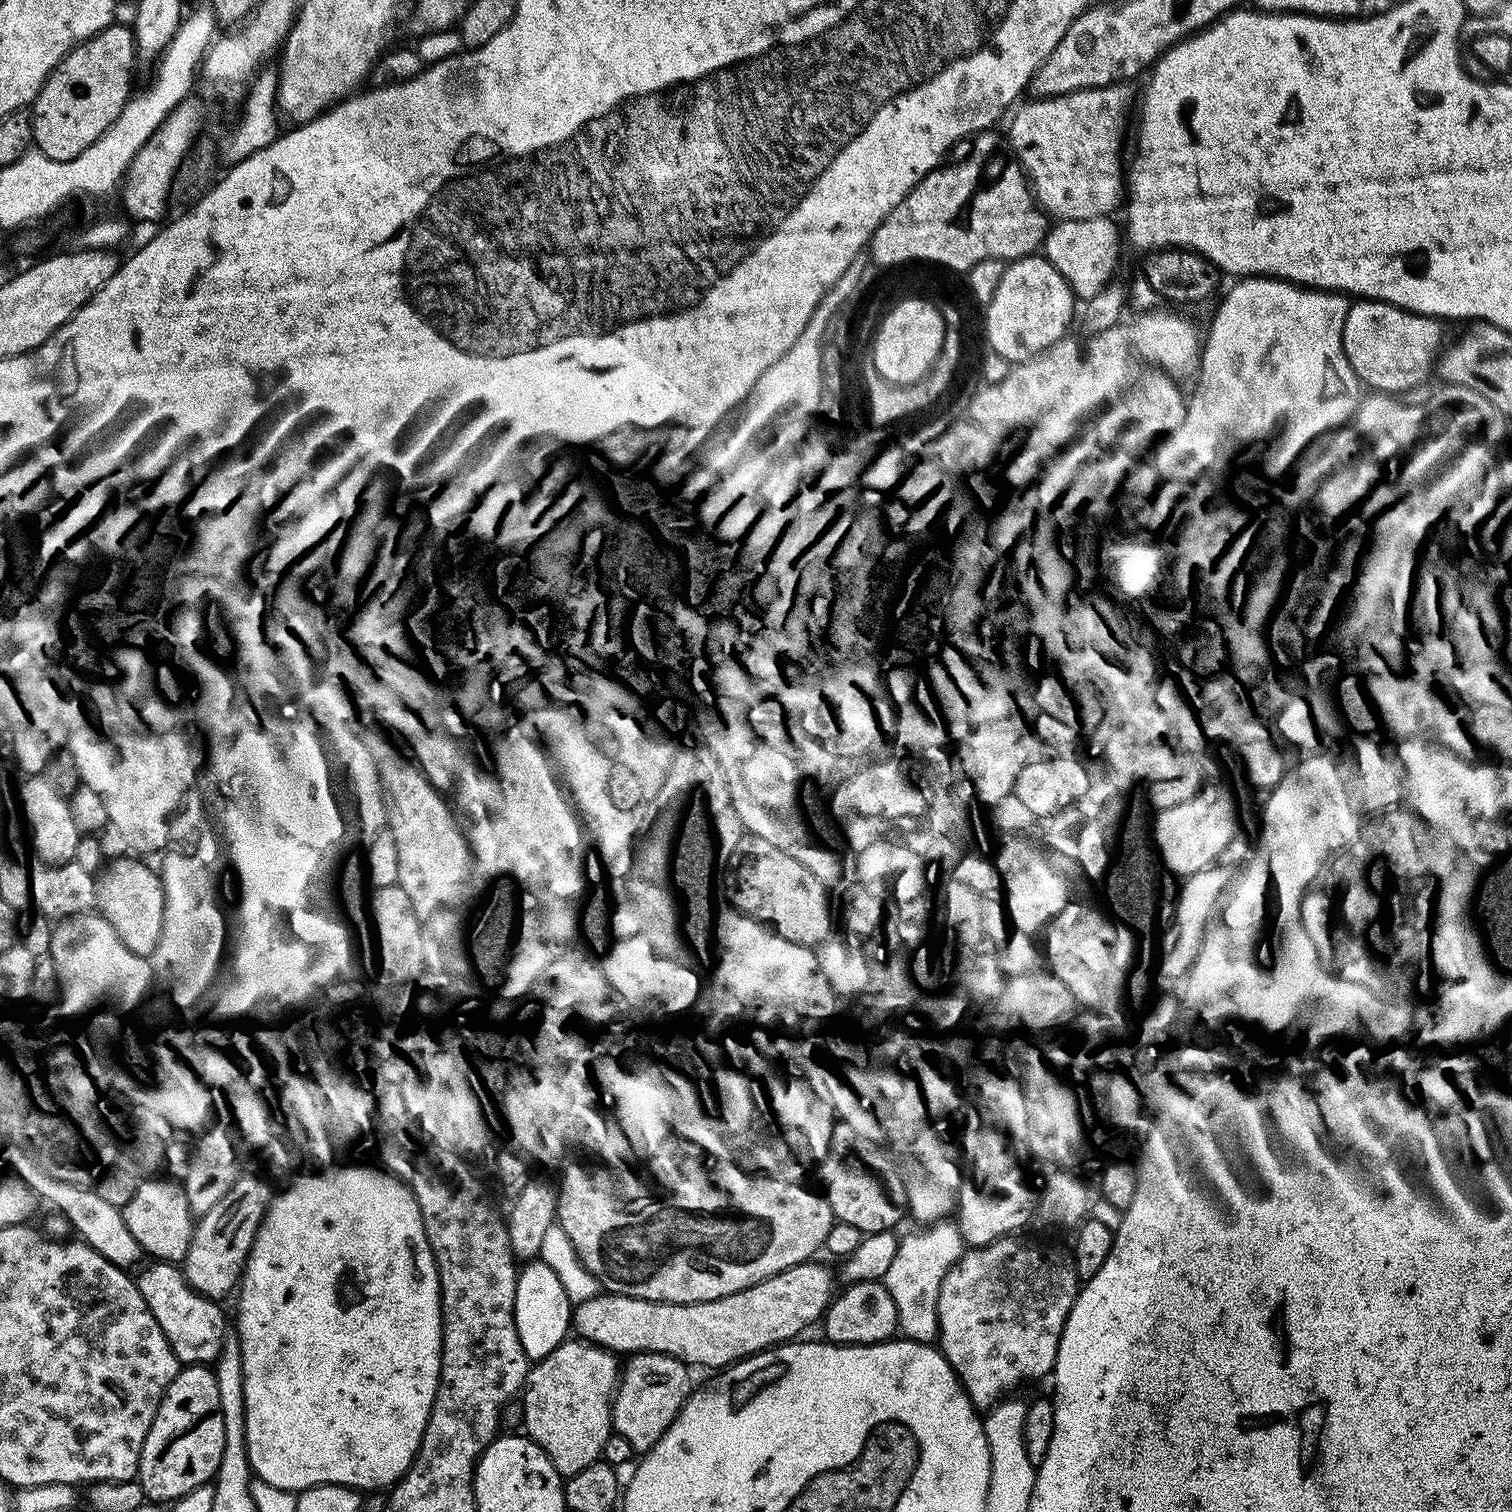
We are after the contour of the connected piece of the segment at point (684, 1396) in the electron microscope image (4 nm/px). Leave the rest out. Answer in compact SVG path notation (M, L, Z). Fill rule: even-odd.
M633 1352L623 1361L612 1402L612 1431L629 1440L633 1453L650 1451L658 1438L666 1434L674 1418L678 1418L682 1406L694 1391L688 1372L689 1365L657 1352Z

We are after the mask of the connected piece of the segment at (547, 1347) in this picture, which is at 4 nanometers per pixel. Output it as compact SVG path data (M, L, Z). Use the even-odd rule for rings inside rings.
M533 1259L519 1269L516 1278L516 1325L522 1350L528 1355L529 1361L541 1360L566 1339L573 1311L574 1305L568 1299L566 1290L562 1290L558 1274L554 1274L554 1270L550 1270L543 1260Z

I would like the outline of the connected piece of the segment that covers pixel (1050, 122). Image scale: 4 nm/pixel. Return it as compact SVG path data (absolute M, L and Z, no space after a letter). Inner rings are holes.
M1121 82L1105 88L1083 88L1045 100L1032 98L1029 104L1021 103L1011 113L1008 136L1006 132L1007 147L1024 169L1036 203L1049 217L1057 221L1098 218L1112 216L1115 208L1121 207L1126 196L1126 164L1123 159L1120 161L1120 151L1124 148L1124 119L1134 108L1132 87L1131 83Z

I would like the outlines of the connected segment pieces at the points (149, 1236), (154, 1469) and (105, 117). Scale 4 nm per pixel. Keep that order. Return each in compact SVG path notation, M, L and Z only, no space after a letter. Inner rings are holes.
M171 1178L164 1180L141 1179L134 1198L126 1202L123 1208L126 1230L134 1234L134 1242L138 1242L141 1253L148 1252L156 1262L183 1261L186 1250L190 1250L190 1238L194 1227L194 1217L190 1210L190 1202L186 1202L186 1190L183 1183Z
M202 1364L181 1367L172 1379L142 1446L138 1483L152 1502L171 1502L215 1477L222 1462L224 1427L216 1373Z
M113 22L97 36L76 45L64 55L62 62L44 79L44 85L30 108L32 138L35 147L48 159L66 162L76 159L91 143L119 118L129 97L133 95L132 76L136 66L136 40L131 27Z

